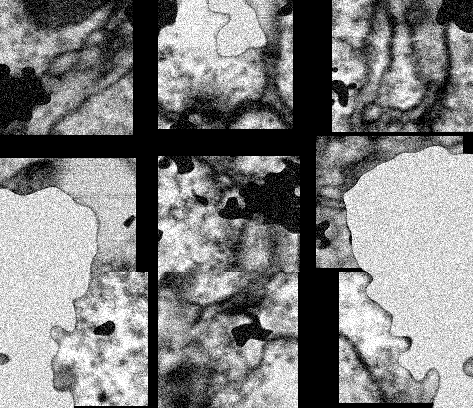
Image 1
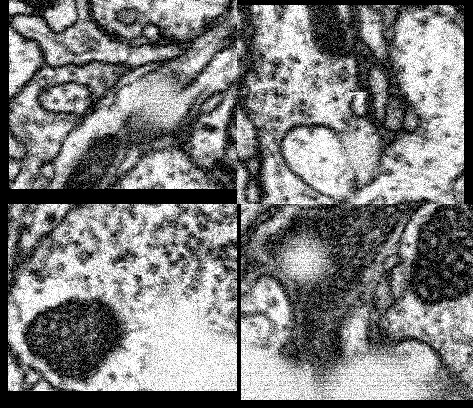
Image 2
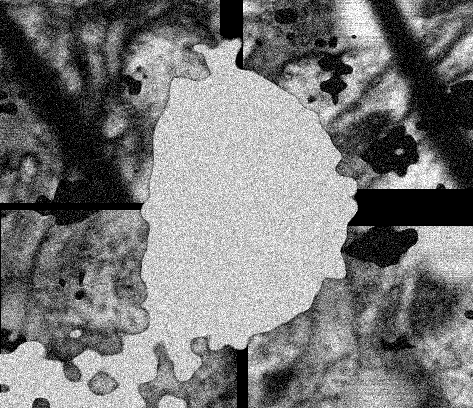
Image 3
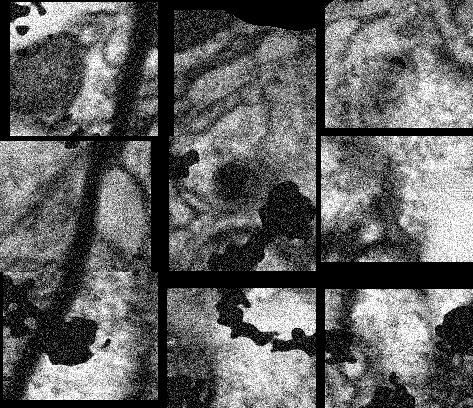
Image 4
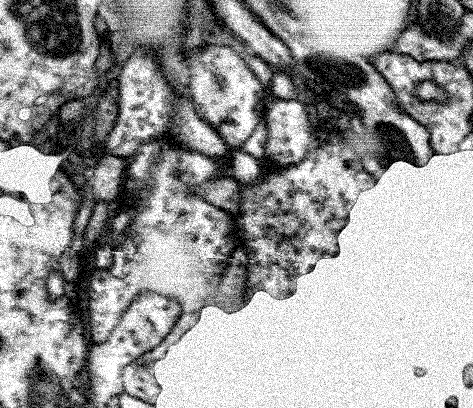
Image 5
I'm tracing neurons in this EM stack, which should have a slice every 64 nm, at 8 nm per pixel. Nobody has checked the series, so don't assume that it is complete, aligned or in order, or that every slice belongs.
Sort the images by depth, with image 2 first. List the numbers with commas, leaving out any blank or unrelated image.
2, 5, 3, 4, 1

